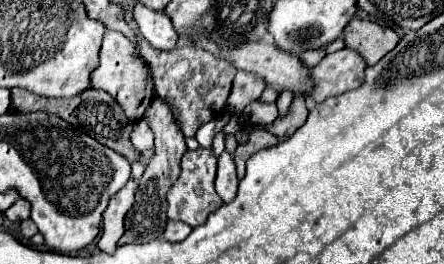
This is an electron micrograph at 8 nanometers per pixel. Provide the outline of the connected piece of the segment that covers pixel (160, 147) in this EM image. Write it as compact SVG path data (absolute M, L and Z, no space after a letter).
M155 98L149 108L145 110L143 120L149 124L149 128L155 134L155 154L147 164L145 174L139 180L139 188L135 192L135 204L131 206L131 210L125 216L125 234L121 236L119 244L127 244L127 242L151 242L159 236L163 236L165 230L165 222L167 222L167 200L165 194L171 186L171 182L175 182L175 178L179 178L179 158L183 158L183 154L187 152L185 146L185 136L181 134L169 106L165 102L161 102L159 98Z

